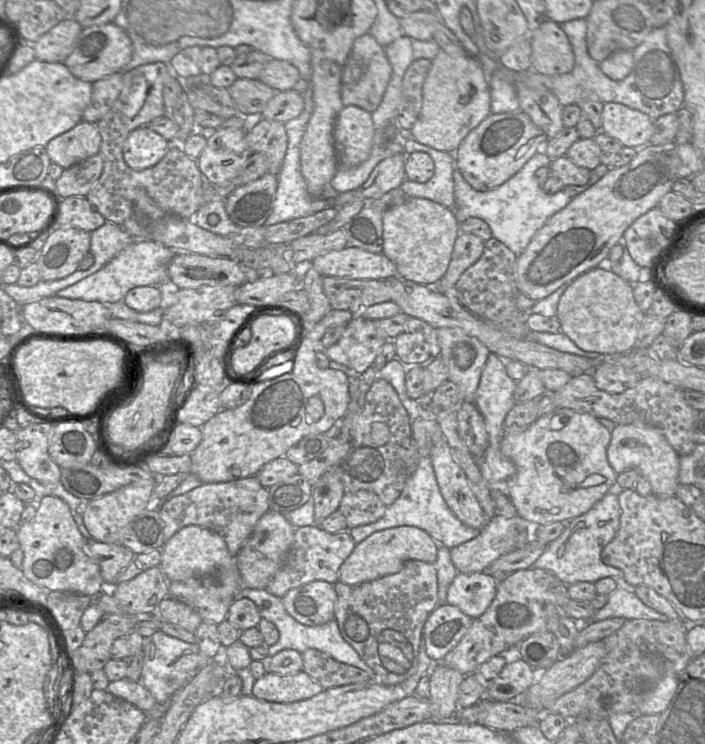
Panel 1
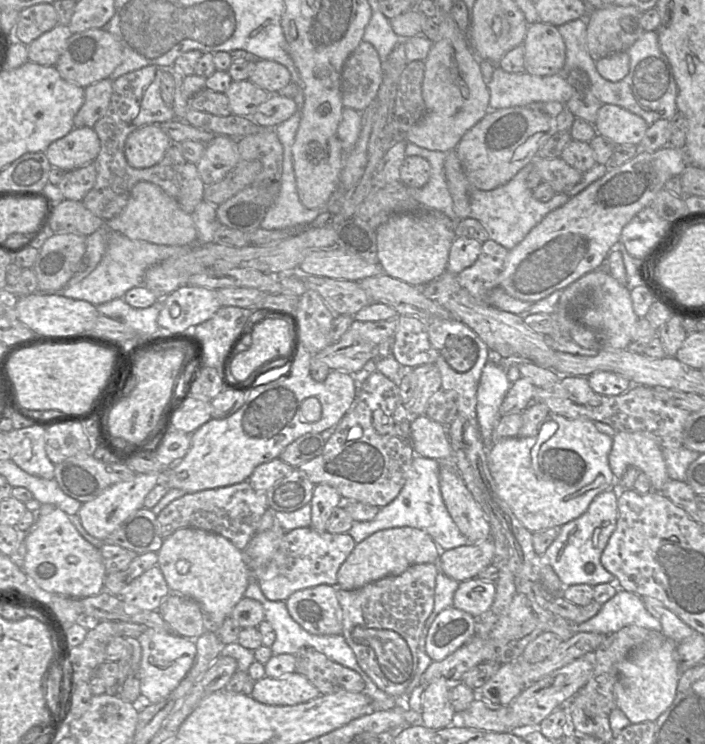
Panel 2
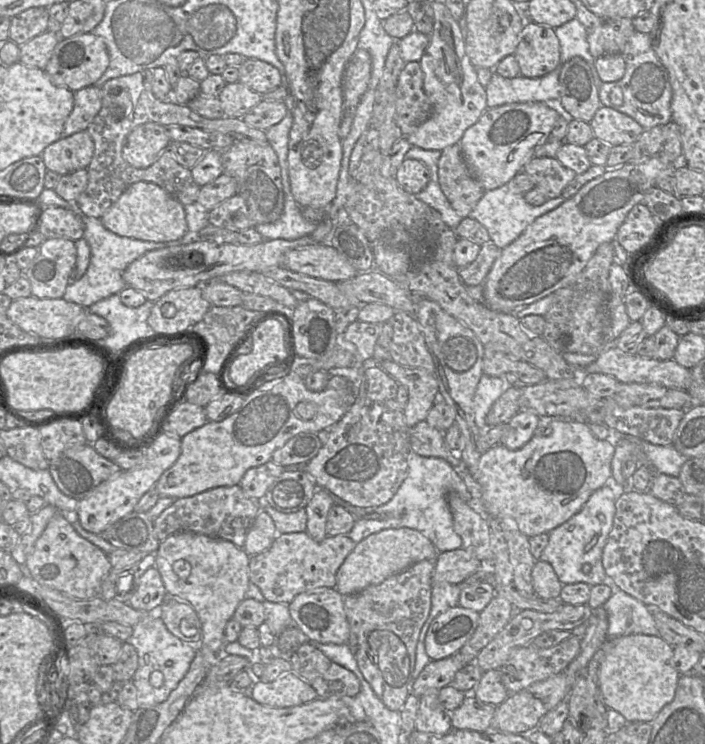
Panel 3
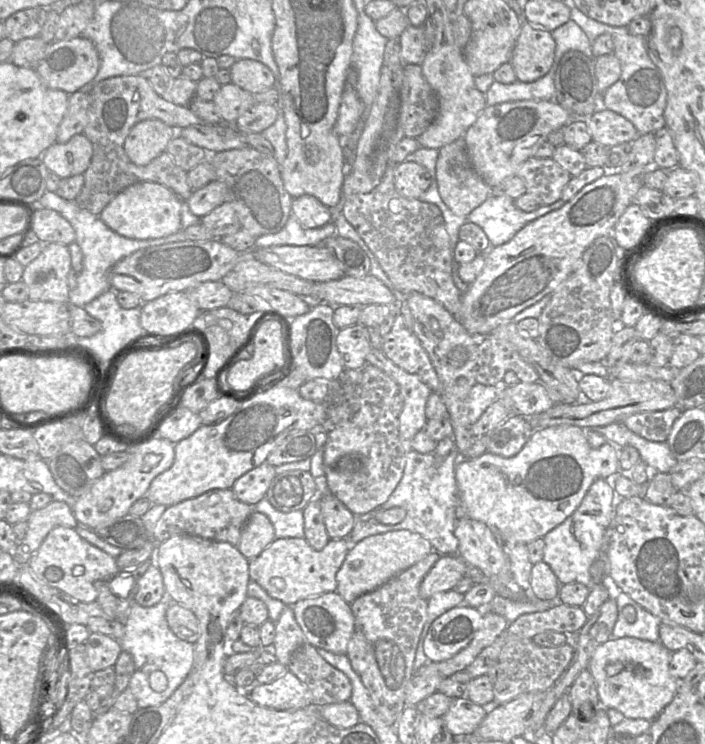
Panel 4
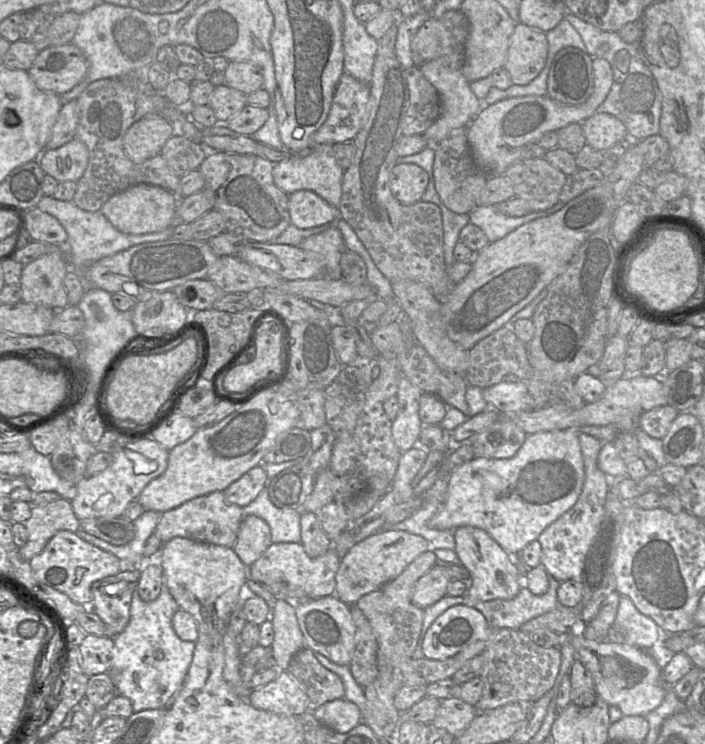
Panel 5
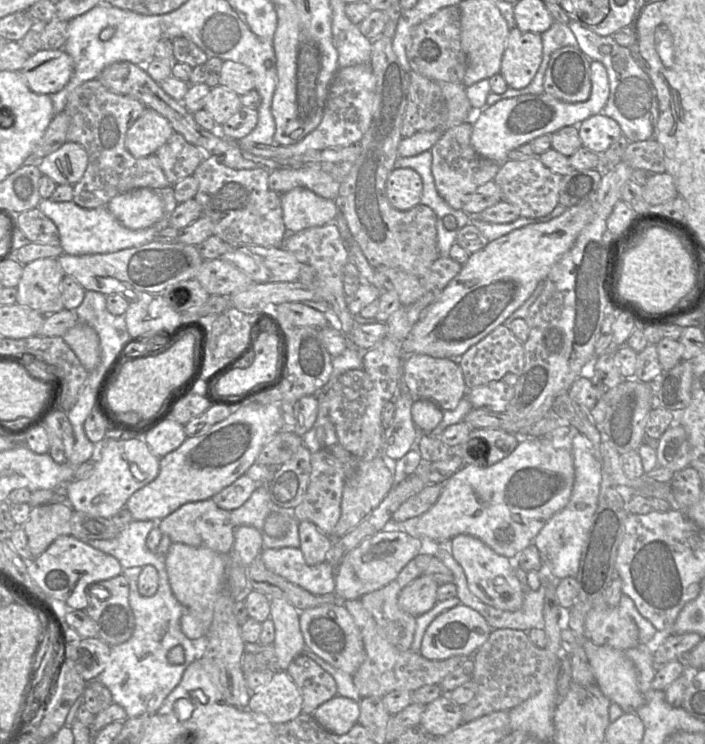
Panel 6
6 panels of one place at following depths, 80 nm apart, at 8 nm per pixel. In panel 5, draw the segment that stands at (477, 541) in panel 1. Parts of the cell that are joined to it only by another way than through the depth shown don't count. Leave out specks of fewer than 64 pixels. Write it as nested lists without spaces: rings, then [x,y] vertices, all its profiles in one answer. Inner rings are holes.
[[[437,563],[417,581],[412,594],[412,603],[415,606],[426,609],[446,595],[451,581],[446,564],[448,563]]]

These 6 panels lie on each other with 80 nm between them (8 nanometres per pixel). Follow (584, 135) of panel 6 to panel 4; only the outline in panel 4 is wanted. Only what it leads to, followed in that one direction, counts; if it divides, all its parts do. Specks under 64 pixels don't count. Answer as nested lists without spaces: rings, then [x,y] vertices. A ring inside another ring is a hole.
[[[598,108],[586,118],[586,123],[592,140],[605,147],[633,142],[639,135],[631,121],[606,108]]]

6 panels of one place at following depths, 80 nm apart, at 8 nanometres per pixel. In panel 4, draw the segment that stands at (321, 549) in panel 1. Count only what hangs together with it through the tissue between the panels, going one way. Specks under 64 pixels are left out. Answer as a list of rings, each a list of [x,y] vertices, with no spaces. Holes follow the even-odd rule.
[[[276,538],[261,554],[249,560],[249,577],[270,597],[293,606],[300,600],[335,592],[336,574],[350,550],[349,539],[330,539],[321,550],[314,550],[305,538]]]

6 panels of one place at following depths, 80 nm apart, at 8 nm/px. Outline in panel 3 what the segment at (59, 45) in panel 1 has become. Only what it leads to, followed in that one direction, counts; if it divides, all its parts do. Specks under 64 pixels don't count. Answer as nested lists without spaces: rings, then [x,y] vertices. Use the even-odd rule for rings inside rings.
[[[49,31],[30,39],[20,46],[19,62],[44,70],[60,39],[59,33]]]

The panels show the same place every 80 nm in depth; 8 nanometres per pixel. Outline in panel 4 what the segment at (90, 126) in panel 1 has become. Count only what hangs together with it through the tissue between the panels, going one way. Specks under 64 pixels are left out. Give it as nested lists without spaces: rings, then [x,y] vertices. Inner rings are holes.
[[[76,134],[65,143],[53,143],[41,155],[49,171],[60,178],[83,174],[90,165],[93,145],[83,134]]]

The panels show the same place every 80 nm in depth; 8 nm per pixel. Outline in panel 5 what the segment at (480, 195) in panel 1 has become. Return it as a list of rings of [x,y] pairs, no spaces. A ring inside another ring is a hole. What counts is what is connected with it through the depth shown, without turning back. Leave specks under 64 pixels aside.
[[[558,201],[547,210],[530,212],[520,217],[507,216],[497,210],[497,206],[477,206],[468,215],[469,221],[482,229],[490,242],[496,242],[525,223],[559,211],[565,204]]]

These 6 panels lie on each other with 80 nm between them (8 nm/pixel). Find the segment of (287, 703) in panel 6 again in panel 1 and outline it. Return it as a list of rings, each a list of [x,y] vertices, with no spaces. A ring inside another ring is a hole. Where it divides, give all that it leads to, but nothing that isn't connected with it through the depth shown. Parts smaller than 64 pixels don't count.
[[[303,670],[289,675],[267,672],[255,681],[252,696],[274,703],[293,703],[311,698],[324,688]]]

